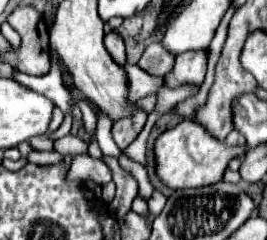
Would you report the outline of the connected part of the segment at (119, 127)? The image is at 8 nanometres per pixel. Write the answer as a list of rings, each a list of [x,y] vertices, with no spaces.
[[[136,111],[132,119],[120,119],[120,121],[114,121],[112,125],[112,135],[114,135],[114,141],[120,149],[126,149],[136,137],[138,133],[142,131],[146,123],[146,113],[144,111]]]

